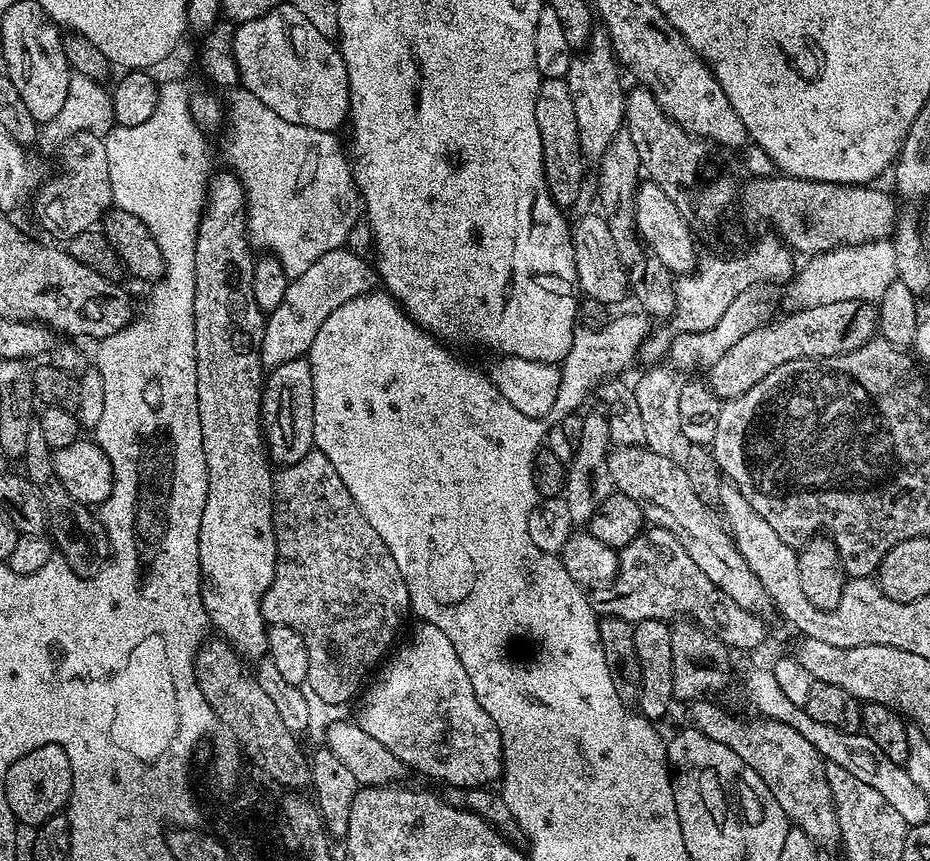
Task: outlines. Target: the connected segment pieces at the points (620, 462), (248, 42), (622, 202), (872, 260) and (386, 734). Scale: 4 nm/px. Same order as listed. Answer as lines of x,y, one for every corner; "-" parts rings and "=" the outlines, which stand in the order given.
624,446
613,449
608,455
608,466
615,491
626,494
628,498
637,503
642,510
645,521
655,528
669,530
682,542
695,565
703,571
718,590
736,603
741,613
752,613
758,617
767,617
768,611
773,611
772,599
770,594
766,594
766,586
758,582
758,574
750,570
746,558
738,550
738,546
732,540
732,534
728,531
721,513
715,507
704,504
702,497
696,493
696,488
692,485
692,480
688,477
688,472
682,465
678,464
672,456
656,454
646,447
=
282,2
274,10
267,12
262,18
254,18
254,22
235,25
232,34
232,50
234,62
238,66
238,74
240,75
240,84
243,91
254,94
254,98
258,98
258,102
270,106
270,110
274,110
274,114
278,114
278,118
282,118
299,128
322,130
323,132
336,132
340,130
343,124
345,127
346,121
350,116
350,86
348,85
348,71
346,70
344,56
340,53
339,47
329,37
324,36
318,30
314,30
314,22
310,22
310,18
306,18
302,14
302,10
296,8
295,3
=
621,130
615,135
608,148
606,148
606,152
598,161
597,168
599,206
597,206
597,209
606,220
608,229
611,231
622,265
626,268
632,268
644,257
641,241
636,235
636,217
633,214
642,171
636,145
626,130
=
889,239
874,240
853,246
837,248
813,255
787,287
790,308
793,311
834,302
878,302
888,286
897,279
893,244
=
423,622
417,625
412,637
395,649
396,657
394,652
392,665
385,670
384,676
367,685
364,701
363,696
359,701
360,728
366,730
370,738
382,742
382,746
411,771
413,768
432,780
444,779
445,785
453,788
488,788
504,774
504,751
498,730
490,714
482,710
474,686
470,686
470,674
466,674
466,666
462,666
462,658
458,658
458,650
454,650
454,642
450,642
438,626

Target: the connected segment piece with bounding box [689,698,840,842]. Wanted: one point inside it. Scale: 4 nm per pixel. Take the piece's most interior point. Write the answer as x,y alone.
795,773

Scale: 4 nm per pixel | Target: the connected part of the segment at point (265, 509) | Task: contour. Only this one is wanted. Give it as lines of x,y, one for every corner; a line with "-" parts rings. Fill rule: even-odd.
217,171
213,175
208,186
208,202
204,209
204,216
198,226
198,238
196,239
196,254
194,256
194,318
196,319
194,332
196,342
196,377
198,378
198,410
200,411
200,429
202,430
202,450
208,467
208,497
206,506
202,510
202,522
198,530
198,562
200,563
200,593
204,609
208,615
211,627
217,628
219,635
227,640
241,657
265,655
268,647
268,628
264,622
264,615
260,607
266,590
271,586
272,579
276,573
276,535
272,525
272,481
274,479
273,469
270,467
270,457
266,451
264,433
262,431
262,417
260,415
260,397
266,369
260,362
260,347
265,326
266,313
254,302
254,252
250,247
250,241
246,235
246,201
244,199
244,187
240,180
229,171

